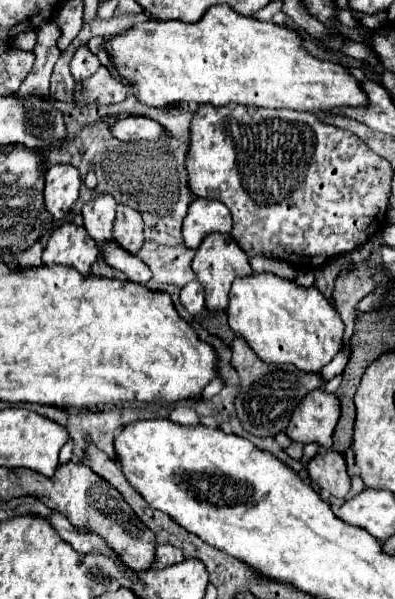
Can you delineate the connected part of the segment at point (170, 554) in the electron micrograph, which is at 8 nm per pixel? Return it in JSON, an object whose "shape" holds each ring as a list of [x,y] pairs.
{"shape":[[[164,544],[164,546],[158,546],[158,548],[156,548],[156,562],[154,562],[154,568],[172,566],[172,564],[176,564],[178,560],[184,560],[182,550],[176,548],[176,546],[172,546],[172,544]]]}

